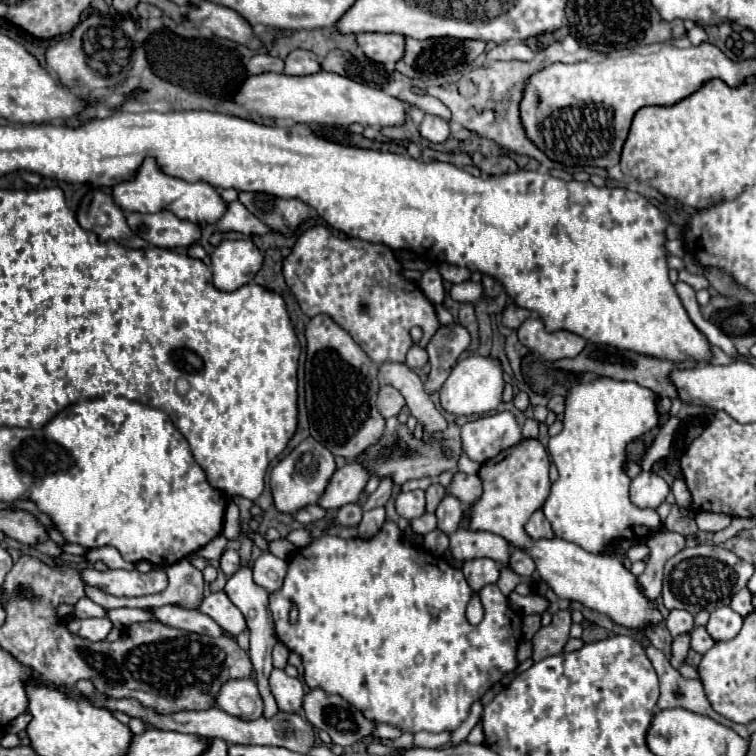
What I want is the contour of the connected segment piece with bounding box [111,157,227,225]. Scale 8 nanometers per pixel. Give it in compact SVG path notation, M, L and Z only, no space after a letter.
M147 157L143 161L143 165L139 167L137 175L131 181L119 183L111 189L113 201L115 205L119 205L123 211L139 211L139 213L157 213L157 211L171 211L175 213L179 219L187 219L193 223L209 223L213 225L227 209L225 201L219 197L219 193L215 191L215 187L211 187L205 181L197 181L197 183L187 183L183 179L165 175L153 157Z

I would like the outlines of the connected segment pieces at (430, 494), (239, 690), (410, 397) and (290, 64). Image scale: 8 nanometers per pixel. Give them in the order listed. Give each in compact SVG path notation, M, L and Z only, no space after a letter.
M433 483L433 485L429 485L429 489L427 489L425 493L427 493L427 511L429 511L429 513L435 513L439 501L441 501L443 495L445 495L445 487L441 487L439 483Z
M253 679L229 681L215 699L217 707L239 719L259 719L263 715L263 699Z
M381 365L379 373L383 383L389 383L403 393L409 413L417 419L425 433L433 435L447 429L445 417L437 411L437 407L425 393L423 383L415 371L407 369L407 365Z
M295 49L285 57L285 75L311 75L317 73L319 67L319 59L315 53L305 51L305 49Z

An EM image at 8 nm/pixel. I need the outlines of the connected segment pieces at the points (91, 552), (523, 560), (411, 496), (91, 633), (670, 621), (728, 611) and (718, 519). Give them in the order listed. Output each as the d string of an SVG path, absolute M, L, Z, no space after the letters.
M95 547L95 549L87 549L83 553L83 559L93 565L95 561L103 561L109 569L133 569L133 563L123 561L123 557L119 555L119 551L115 547Z
M513 549L511 551L511 559L509 559L509 567L521 575L521 577L529 577L535 573L535 561L533 557L525 551L525 549Z
M407 491L401 493L395 501L397 513L405 519L417 519L425 513L425 493L423 491Z
M69 619L65 621L65 627L73 633L79 635L87 641L101 641L107 637L107 633L111 631L111 621L109 619Z
M673 609L673 611L669 613L665 625L667 625L667 629L671 631L671 635L677 637L677 635L681 635L681 633L691 631L691 627L693 627L693 615L687 613L687 611Z
M719 607L711 613L709 623L707 623L707 631L715 641L723 641L723 639L733 639L743 625L743 617L739 613L735 613L731 607Z
M697 513L697 525L699 525L699 531L717 533L731 525L731 517L721 513Z

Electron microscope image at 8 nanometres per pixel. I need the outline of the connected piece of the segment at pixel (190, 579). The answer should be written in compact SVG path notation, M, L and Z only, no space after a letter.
M187 559L169 565L169 587L163 593L157 595L145 595L145 597L113 597L107 595L95 587L85 587L85 595L93 599L95 603L115 609L115 607L163 607L169 603L183 605L187 609L195 609L199 601L203 599L203 575L199 569L195 569Z

